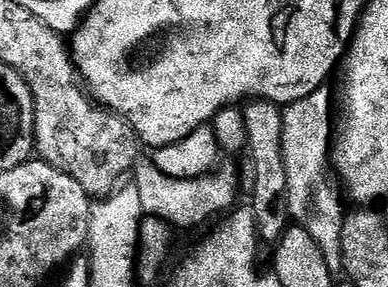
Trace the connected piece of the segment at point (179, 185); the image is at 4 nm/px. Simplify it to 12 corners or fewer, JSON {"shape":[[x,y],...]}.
{"shape":[[224,163],[201,178],[133,166],[145,215],[179,230],[229,211],[241,177]]}

